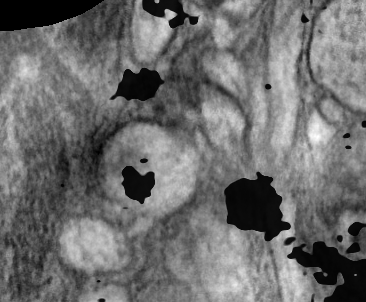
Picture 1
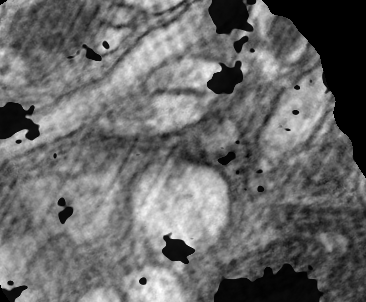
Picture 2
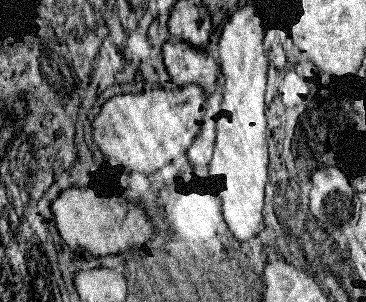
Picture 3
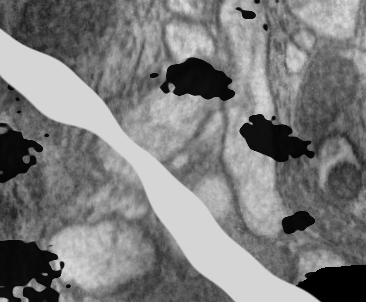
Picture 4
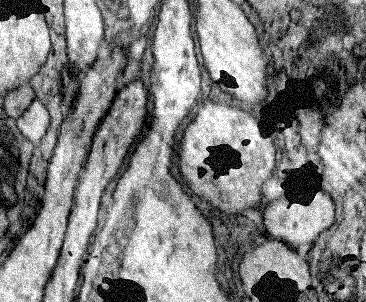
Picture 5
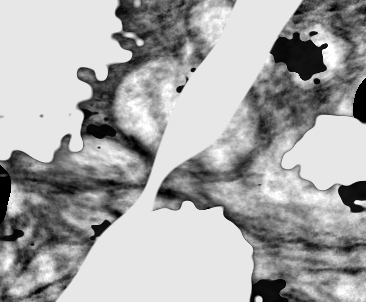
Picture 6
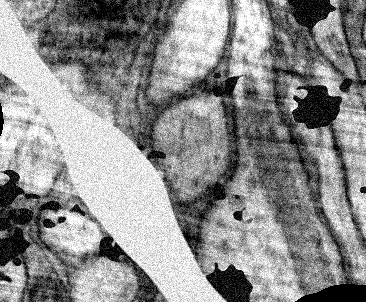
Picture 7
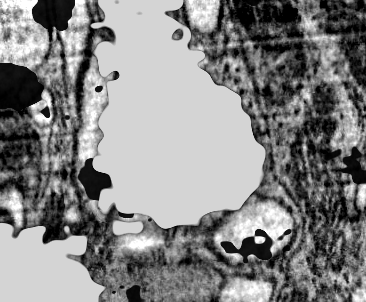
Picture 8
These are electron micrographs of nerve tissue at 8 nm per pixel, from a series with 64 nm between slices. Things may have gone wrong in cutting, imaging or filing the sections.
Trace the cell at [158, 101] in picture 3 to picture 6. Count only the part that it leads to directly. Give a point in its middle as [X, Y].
[162, 103]

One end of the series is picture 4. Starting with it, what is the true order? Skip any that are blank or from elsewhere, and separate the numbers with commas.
4, 3, 8, 1, 2, 6, 5, 7

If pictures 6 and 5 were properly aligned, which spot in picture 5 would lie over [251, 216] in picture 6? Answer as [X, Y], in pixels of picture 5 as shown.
[127, 185]

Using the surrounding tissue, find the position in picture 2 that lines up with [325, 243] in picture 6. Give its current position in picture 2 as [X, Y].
[29, 158]

